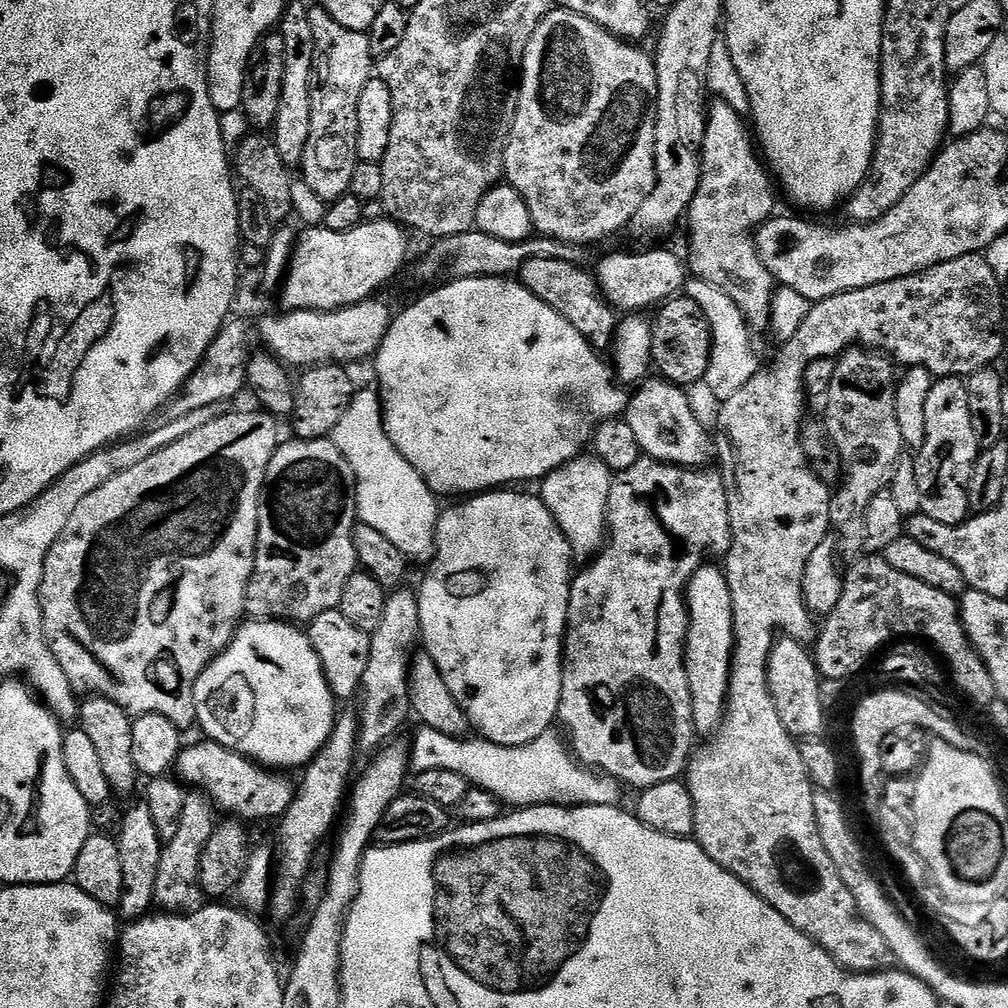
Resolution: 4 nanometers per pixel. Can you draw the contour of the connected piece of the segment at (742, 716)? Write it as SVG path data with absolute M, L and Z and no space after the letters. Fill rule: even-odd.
M966 254L962 258L954 258L950 262L942 262L938 266L930 266L926 270L910 274L906 278L894 278L894 282L882 282L878 286L866 286L862 290L850 290L842 294L834 294L834 298L815 301L809 307L806 319L802 321L802 326L798 326L798 331L794 333L794 338L783 341L779 345L780 349L777 350L776 357L769 362L768 368L761 367L754 374L754 378L750 378L750 382L746 382L746 386L742 386L742 390L738 390L738 394L730 394L730 398L719 405L720 413L716 416L714 452L718 460L720 456L718 471L724 477L726 498L730 510L730 526L732 527L732 545L728 548L726 557L726 563L728 563L726 575L730 586L730 598L732 599L734 642L736 645L732 648L732 669L728 679L728 698L724 702L724 717L721 718L720 725L717 726L715 732L711 733L710 738L705 739L708 741L701 748L699 745L693 751L686 769L686 783L690 790L690 798L694 798L694 839L709 858L714 862L718 862L718 866L722 866L727 872L740 879L746 887L756 891L771 908L778 910L778 914L782 914L782 918L786 918L786 922L790 922L795 928L802 930L802 934L806 934L815 944L822 946L822 950L826 950L831 954L841 968L852 974L885 971L893 963L892 951L890 946L886 946L886 938L882 938L882 934L878 934L878 930L874 930L874 926L870 926L870 922L866 922L866 918L862 918L850 890L844 885L842 878L838 878L838 870L834 870L834 862L830 862L830 854L826 854L826 846L822 846L822 834L818 834L818 822L814 814L816 792L814 791L813 782L808 776L806 766L802 762L800 744L788 733L786 726L782 726L782 718L778 718L778 710L774 707L774 698L768 689L768 655L778 639L778 634L789 640L799 640L801 642L808 642L813 639L814 624L812 628L812 623L814 623L814 617L808 611L806 602L802 598L802 578L810 554L814 554L814 549L826 539L830 532L832 492L820 481L819 474L812 469L815 467L809 461L805 441L803 439L800 441L800 423L804 420L804 400L806 401L804 375L806 374L806 366L810 366L810 362L839 357L844 349L860 345L869 350L883 352L897 365L930 370L933 377L936 378L941 376L959 376L961 378L973 376L978 370L993 367L997 363L995 360L1004 352L1004 292L1000 288L1003 288L1002 281L994 274L994 270L990 270L987 255Z

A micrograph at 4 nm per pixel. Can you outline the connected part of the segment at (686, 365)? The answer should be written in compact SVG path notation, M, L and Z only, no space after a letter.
M677 294L656 314L652 320L652 364L655 371L657 368L660 371L657 373L673 384L699 385L706 374L712 353L712 331L710 322L706 322L706 314L702 314L702 306L698 306L698 302L686 294Z

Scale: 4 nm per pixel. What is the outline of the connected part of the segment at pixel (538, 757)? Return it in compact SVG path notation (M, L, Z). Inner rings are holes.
M423 726L417 729L416 737L410 740L410 768L413 773L435 768L454 770L462 774L469 785L490 790L490 794L497 796L501 805L522 809L537 804L606 806L621 803L620 781L597 774L577 763L565 741L559 735L555 736L555 731L549 730L529 744L507 748L501 744L491 744L483 738L472 740L473 738L438 734L438 730Z

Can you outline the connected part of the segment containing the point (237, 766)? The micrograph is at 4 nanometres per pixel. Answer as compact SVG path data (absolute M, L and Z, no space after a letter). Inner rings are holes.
M205 739L203 743L192 744L189 748L188 745L181 747L174 772L185 785L203 792L221 813L232 818L239 818L244 822L249 822L248 820L273 820L276 822L283 817L292 802L294 791L293 781L290 782L284 777L287 775L271 768L265 768L264 765L257 764L255 760L249 760L248 757L238 754L226 746L216 744L212 740Z

